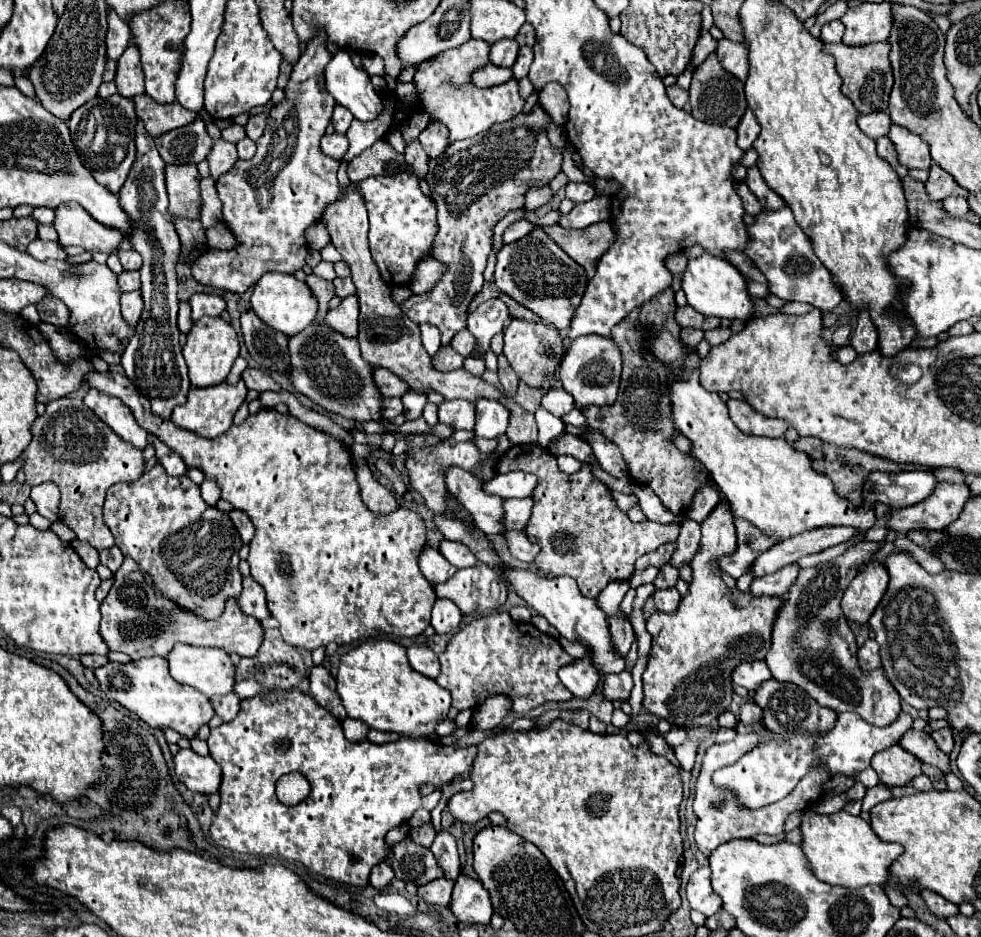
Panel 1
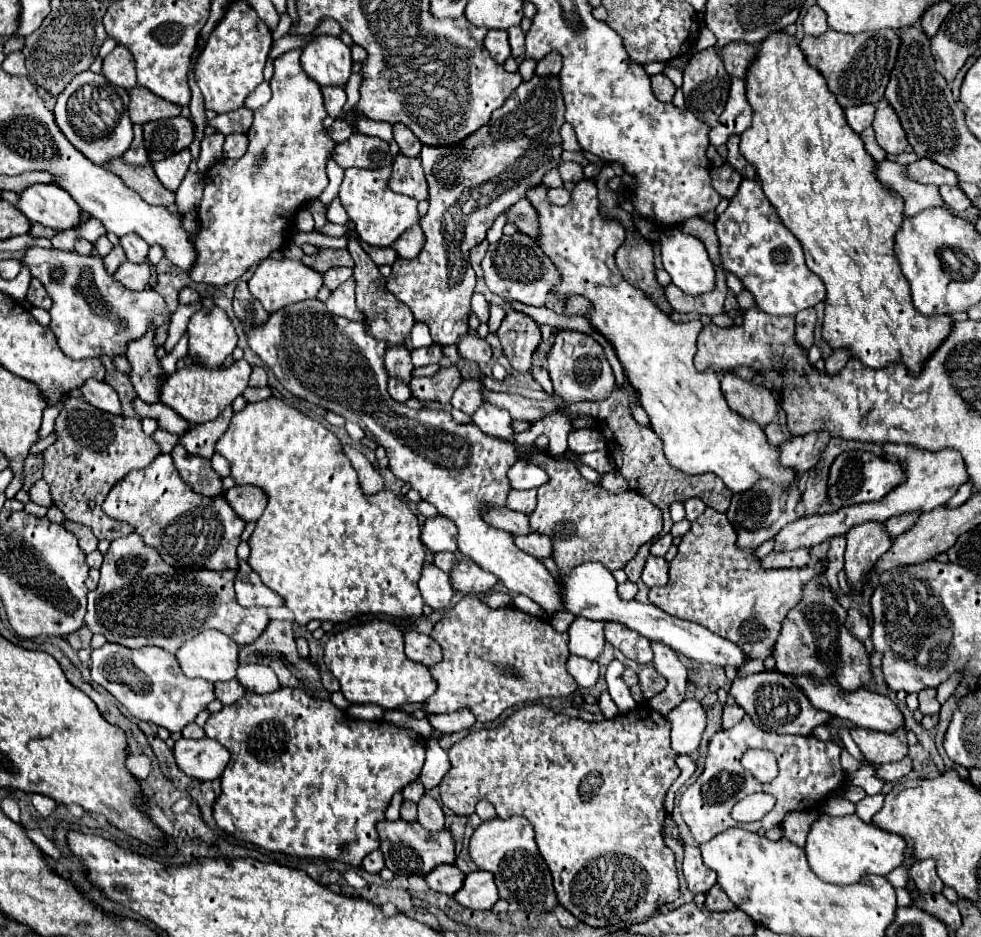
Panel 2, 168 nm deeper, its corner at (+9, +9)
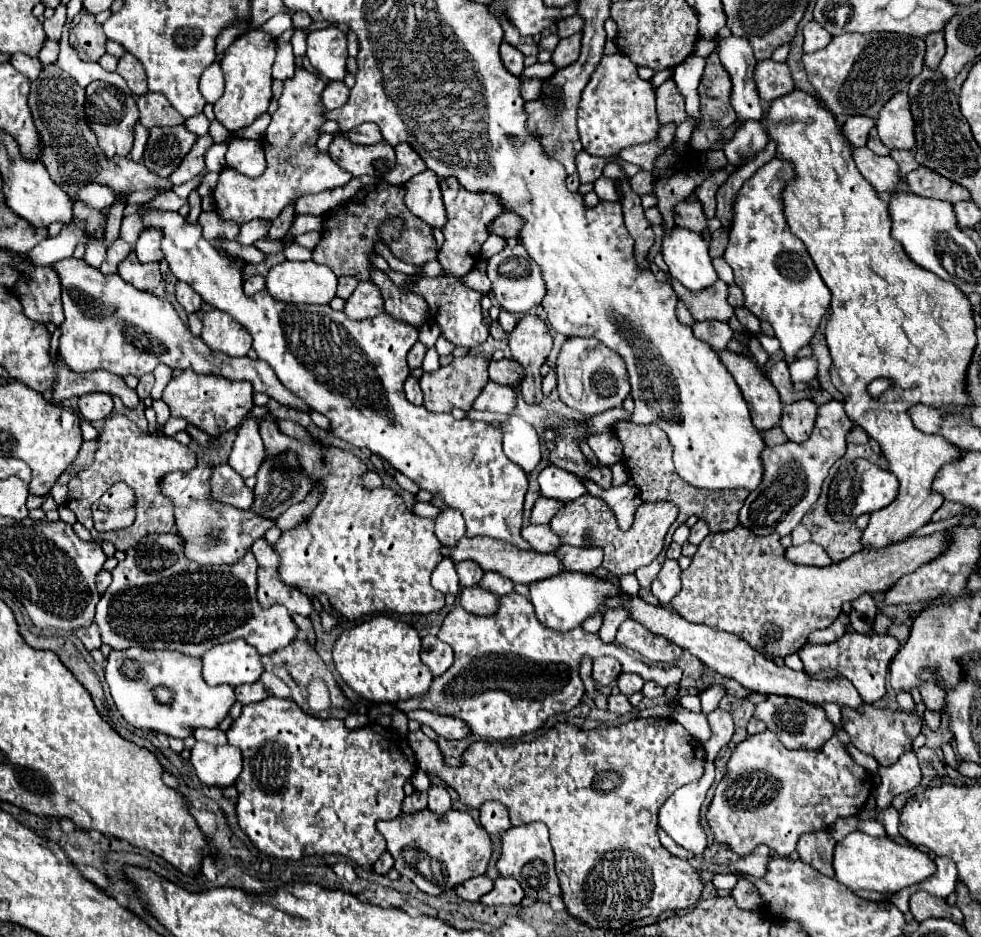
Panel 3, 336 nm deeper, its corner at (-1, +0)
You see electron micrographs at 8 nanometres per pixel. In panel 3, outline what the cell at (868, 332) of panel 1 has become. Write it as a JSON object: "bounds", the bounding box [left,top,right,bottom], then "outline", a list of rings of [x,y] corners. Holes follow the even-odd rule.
{"bounds":[739,400,853,536],"outline":[[[831,400],[819,406],[817,422],[813,434],[805,442],[785,442],[773,448],[763,450],[765,476],[763,482],[751,492],[739,512],[739,522],[745,528],[751,528],[757,536],[767,536],[777,532],[787,536],[801,522],[805,512],[817,502],[823,480],[827,478],[829,468],[845,454],[845,438],[853,422],[847,418],[841,400]]]}

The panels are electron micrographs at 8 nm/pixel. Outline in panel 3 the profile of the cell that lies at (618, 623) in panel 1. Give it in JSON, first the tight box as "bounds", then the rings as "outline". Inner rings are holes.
{"bounds":[617,620,683,662],"outline":[[[625,620],[619,626],[617,644],[639,652],[641,656],[645,656],[651,662],[657,662],[657,660],[673,662],[683,654],[683,650],[679,646],[675,646],[667,638],[653,636],[645,626],[639,626],[639,622],[635,622],[635,620]]]}

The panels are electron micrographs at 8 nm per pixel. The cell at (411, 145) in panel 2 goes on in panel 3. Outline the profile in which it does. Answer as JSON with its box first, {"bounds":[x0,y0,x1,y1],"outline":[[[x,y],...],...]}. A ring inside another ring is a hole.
{"bounds":[385,142,427,184],"outline":[[[407,142],[397,144],[395,152],[397,152],[397,166],[385,176],[385,182],[401,184],[401,182],[407,182],[411,176],[427,170],[425,162],[419,158],[419,154]]]}

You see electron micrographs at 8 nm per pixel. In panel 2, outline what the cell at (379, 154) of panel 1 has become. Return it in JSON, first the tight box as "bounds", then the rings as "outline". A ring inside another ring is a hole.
{"bounds":[333,133,393,169],"outline":[[[353,133],[347,141],[341,141],[333,149],[333,161],[343,167],[363,167],[363,169],[379,169],[387,167],[393,163],[393,157],[389,153],[389,143],[371,137],[371,135],[361,135]]]}

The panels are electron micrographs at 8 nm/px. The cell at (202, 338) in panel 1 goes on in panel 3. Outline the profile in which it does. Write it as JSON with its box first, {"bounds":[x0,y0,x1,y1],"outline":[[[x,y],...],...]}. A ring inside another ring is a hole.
{"bounds":[203,310,251,358],"outline":[[[207,310],[203,314],[203,342],[215,350],[223,352],[231,358],[247,356],[251,348],[251,336],[239,326],[229,314],[221,310]]]}

